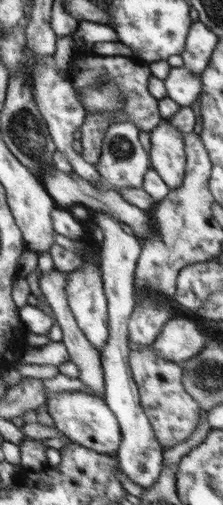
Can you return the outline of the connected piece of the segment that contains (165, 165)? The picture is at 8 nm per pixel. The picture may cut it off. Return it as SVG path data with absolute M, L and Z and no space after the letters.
M170 122L156 126L150 132L151 169L153 169L166 186L179 188L185 176L185 146L181 142L179 130Z

